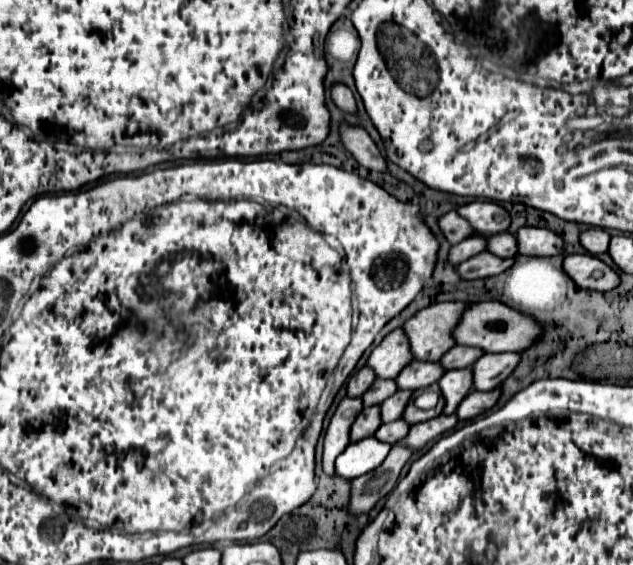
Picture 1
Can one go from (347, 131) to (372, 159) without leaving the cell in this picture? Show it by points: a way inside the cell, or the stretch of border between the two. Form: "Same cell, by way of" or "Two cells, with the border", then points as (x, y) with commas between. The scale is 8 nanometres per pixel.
Same cell, by way of (359, 147)

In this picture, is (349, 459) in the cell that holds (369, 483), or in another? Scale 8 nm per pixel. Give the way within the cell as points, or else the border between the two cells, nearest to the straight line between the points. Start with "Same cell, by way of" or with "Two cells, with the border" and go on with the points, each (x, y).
Two cells, with the border (351, 481), (378, 468), (388, 457), (392, 445)

